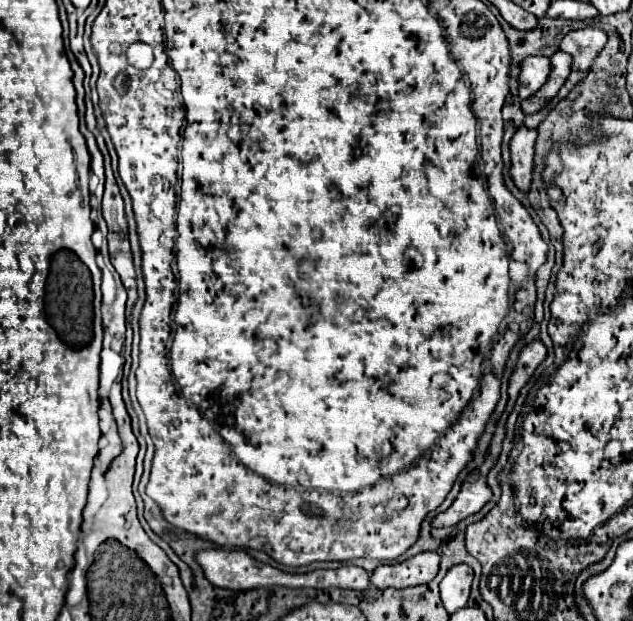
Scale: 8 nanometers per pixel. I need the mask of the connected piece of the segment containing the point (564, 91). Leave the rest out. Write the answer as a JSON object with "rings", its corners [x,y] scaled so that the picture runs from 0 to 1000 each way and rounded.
{"rings":[[[927,42],[927,45],[902,48],[886,64],[883,81],[902,87],[905,103],[902,103],[902,119],[899,119],[896,132],[886,138],[886,145],[880,151],[880,164],[889,161],[902,148],[902,142],[908,135],[915,135],[915,129],[921,129],[921,122],[927,122],[934,100],[943,93],[946,81],[953,81],[956,68],[959,68],[959,55],[946,42]]]}

